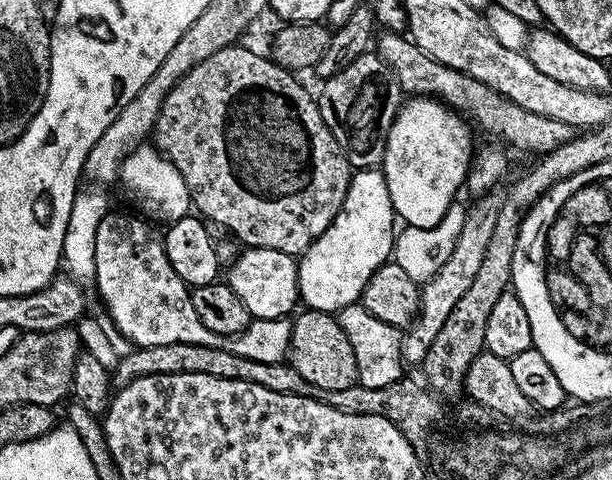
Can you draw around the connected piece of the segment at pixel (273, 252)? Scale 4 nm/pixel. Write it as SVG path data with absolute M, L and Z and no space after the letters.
M245 247L232 267L228 268L227 282L231 289L235 289L235 297L247 305L253 319L283 319L299 303L297 265L298 260L294 256L279 253L279 249Z

